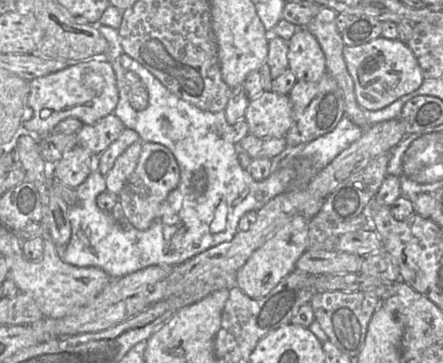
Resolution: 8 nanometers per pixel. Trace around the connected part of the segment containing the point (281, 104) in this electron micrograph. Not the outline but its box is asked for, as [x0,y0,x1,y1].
[244,91,292,138]

